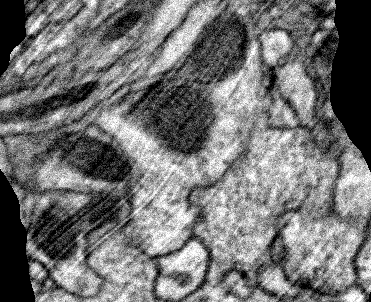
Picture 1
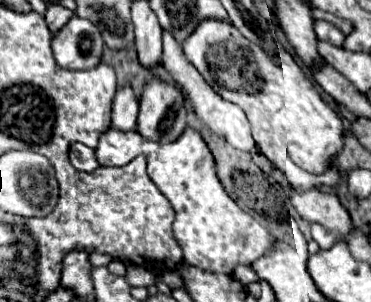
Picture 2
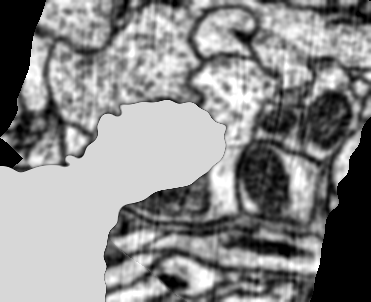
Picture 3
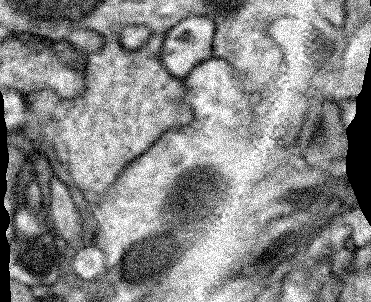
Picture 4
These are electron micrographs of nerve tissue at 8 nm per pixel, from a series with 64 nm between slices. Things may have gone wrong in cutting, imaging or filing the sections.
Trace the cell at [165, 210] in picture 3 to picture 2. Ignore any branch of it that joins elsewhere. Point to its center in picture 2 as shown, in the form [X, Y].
[211, 230]

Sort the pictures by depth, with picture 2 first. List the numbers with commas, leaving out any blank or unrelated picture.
2, 4, 1, 3

